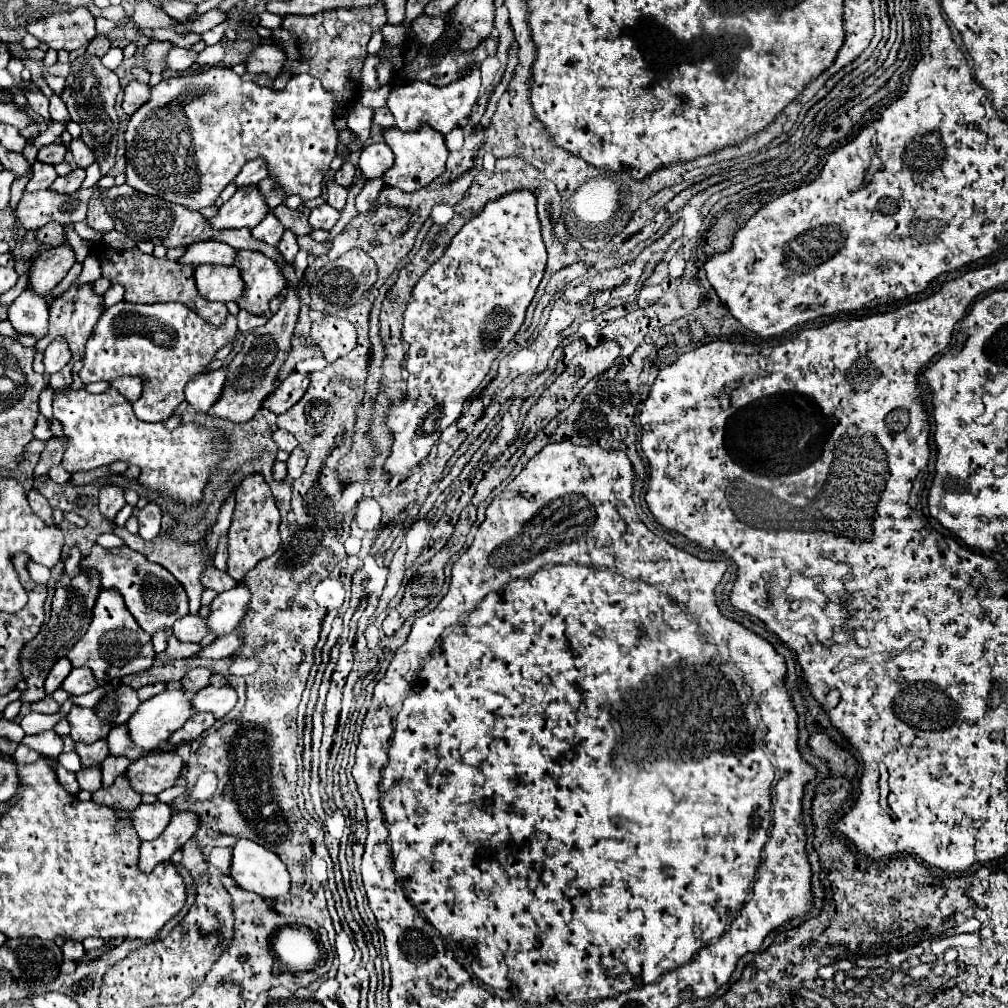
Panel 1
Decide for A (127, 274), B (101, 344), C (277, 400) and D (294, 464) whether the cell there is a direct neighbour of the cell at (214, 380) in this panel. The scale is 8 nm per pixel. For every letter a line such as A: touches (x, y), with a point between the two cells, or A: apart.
A: apart
B: touches (190, 382)
C: apart
D: apart

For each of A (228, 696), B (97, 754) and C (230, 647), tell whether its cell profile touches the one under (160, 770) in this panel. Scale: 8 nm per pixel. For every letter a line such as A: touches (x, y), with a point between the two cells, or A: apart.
A: apart
B: apart
C: apart

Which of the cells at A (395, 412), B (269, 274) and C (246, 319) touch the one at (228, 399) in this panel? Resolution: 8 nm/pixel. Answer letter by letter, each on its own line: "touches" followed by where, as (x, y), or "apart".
A: apart
B: touches (287, 280)
C: touches (258, 327)

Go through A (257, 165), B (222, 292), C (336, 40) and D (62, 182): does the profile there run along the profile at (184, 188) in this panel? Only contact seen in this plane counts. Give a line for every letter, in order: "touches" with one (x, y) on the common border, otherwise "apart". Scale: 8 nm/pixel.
A: touches (254, 159)
B: apart
C: touches (320, 83)
D: apart

